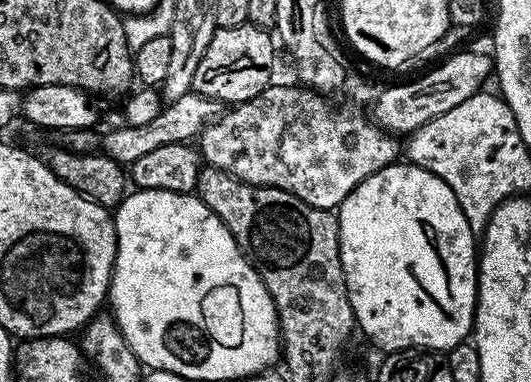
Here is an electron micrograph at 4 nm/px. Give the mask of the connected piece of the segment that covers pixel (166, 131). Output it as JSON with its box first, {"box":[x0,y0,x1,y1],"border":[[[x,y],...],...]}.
{"box":[105,91,220,166],"border":[[[188,91],[180,98],[169,101],[162,111],[148,122],[147,125],[125,125],[114,128],[106,136],[105,155],[110,156],[118,164],[129,166],[141,158],[143,154],[149,154],[160,146],[169,144],[184,144],[193,141],[209,124],[213,124],[220,115],[219,101],[200,95],[196,91]]]}

